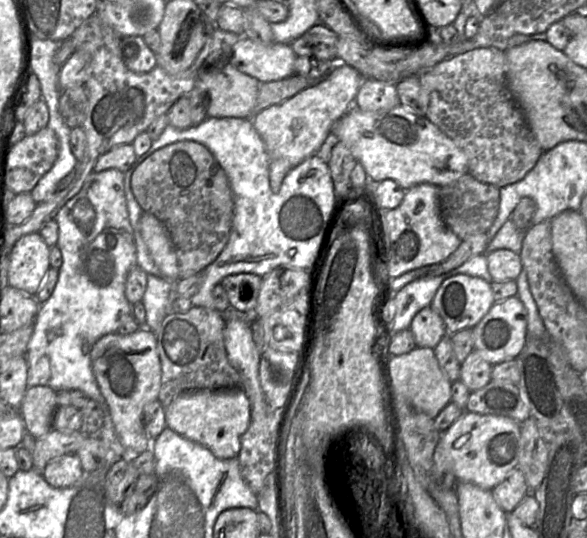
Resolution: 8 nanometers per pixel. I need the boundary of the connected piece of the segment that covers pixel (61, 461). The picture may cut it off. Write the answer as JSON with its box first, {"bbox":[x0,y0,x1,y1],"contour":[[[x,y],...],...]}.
{"bbox":[42,454,84,488],"contour":[[[66,454],[50,461],[42,471],[47,483],[54,488],[67,488],[75,484],[84,474],[77,454]]]}

